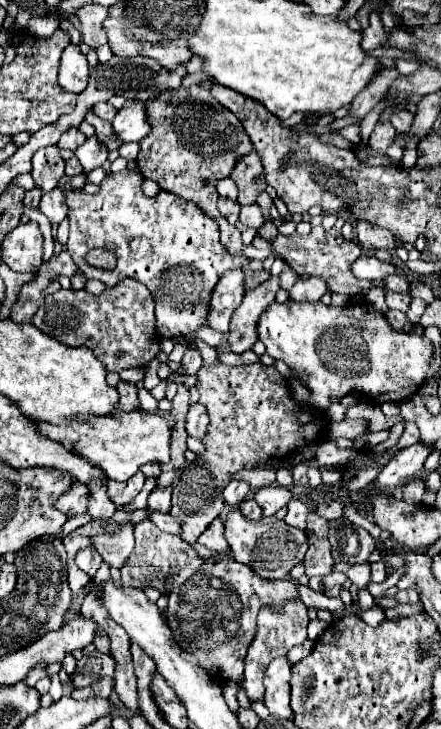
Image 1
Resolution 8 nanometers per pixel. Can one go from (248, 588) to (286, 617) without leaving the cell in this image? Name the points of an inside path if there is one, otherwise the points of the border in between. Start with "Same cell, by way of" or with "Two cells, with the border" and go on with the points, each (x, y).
Two cells, with the border (243, 680), (244, 659), (252, 639), (255, 639), (257, 616), (260, 609), (263, 606), (278, 608), (283, 606), (288, 599), (299, 598)

